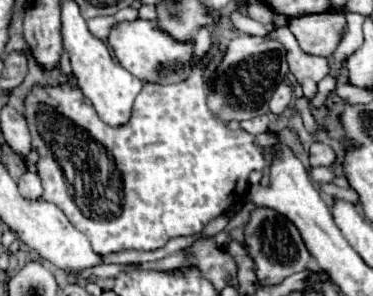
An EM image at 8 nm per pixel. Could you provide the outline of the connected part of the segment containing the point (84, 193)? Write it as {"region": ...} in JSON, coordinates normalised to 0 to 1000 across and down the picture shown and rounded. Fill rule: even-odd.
{"region":[[[534,220],[517,230],[512,260],[501,274],[491,274],[491,280],[475,280],[475,287],[410,287],[410,280],[389,280],[383,301],[378,301],[378,314],[367,321],[367,334],[357,348],[351,402],[335,422],[319,422],[319,429],[282,422],[260,395],[260,375],[249,368],[249,355],[228,348],[223,314],[201,287],[121,287],[121,294],[94,287],[72,314],[72,328],[67,328],[67,409],[72,409],[78,449],[88,463],[88,503],[99,503],[99,517],[105,517],[99,584],[105,584],[105,605],[115,618],[115,659],[110,659],[110,672],[131,679],[131,686],[147,686],[185,733],[185,747],[196,753],[196,767],[212,774],[217,787],[228,787],[239,801],[244,834],[249,834],[249,848],[260,861],[287,861],[287,855],[335,848],[335,841],[416,848],[416,841],[437,834],[464,801],[534,787],[566,740],[576,740],[592,720],[603,720],[635,679],[635,669],[641,672],[651,659],[660,659],[673,578],[705,571],[716,557],[710,510],[700,510],[694,497],[678,490],[684,463],[673,449],[662,449],[651,436],[619,443],[609,429],[609,416],[598,416],[592,402],[582,402],[560,375],[560,361],[555,361],[555,314],[550,314],[550,253],[544,253],[544,233]]]}

